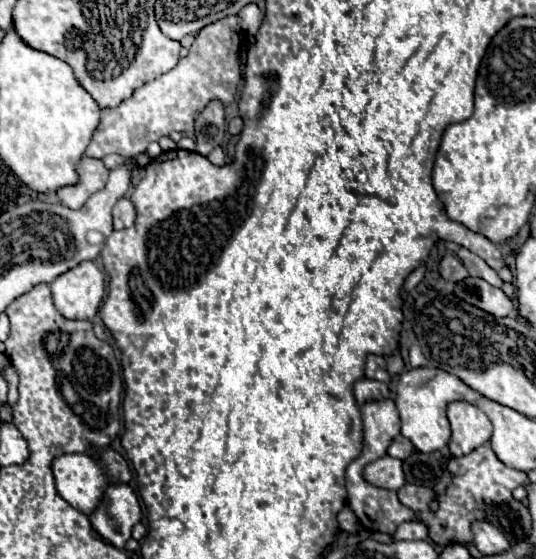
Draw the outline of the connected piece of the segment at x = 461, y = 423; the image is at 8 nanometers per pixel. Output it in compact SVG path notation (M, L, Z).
M452 402L448 406L448 420L452 424L452 438L448 444L452 458L470 454L492 436L492 424L488 416L474 404Z

